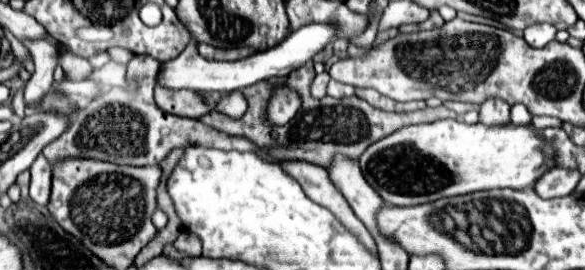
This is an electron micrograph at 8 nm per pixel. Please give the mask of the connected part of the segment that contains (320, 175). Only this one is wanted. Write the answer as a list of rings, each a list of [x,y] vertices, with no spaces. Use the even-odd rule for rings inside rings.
[[[283,161],[281,167],[301,183],[303,191],[319,205],[327,207],[349,231],[355,231],[355,235],[359,237],[359,241],[373,253],[377,253],[375,249],[375,241],[369,235],[369,231],[365,229],[365,225],[355,217],[355,213],[351,211],[349,203],[343,199],[341,191],[335,189],[335,185],[331,183],[327,169],[307,163],[307,161]]]

